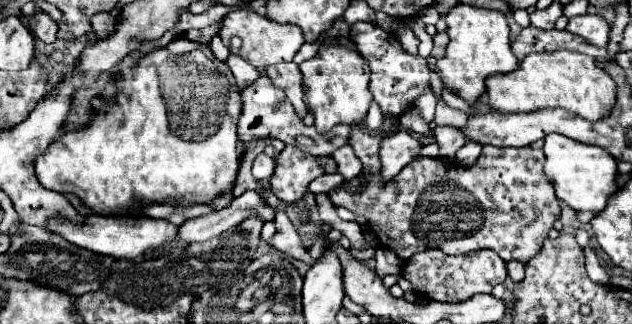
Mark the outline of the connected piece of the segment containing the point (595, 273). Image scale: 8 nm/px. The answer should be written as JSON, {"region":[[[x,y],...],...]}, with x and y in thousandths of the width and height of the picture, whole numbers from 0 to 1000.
{"region":[[[932,759],[926,765],[926,821],[929,821],[929,846],[938,870],[948,870],[948,877],[964,877],[967,870],[967,852],[954,833],[954,821],[948,815],[945,790],[938,784],[938,772]]]}

